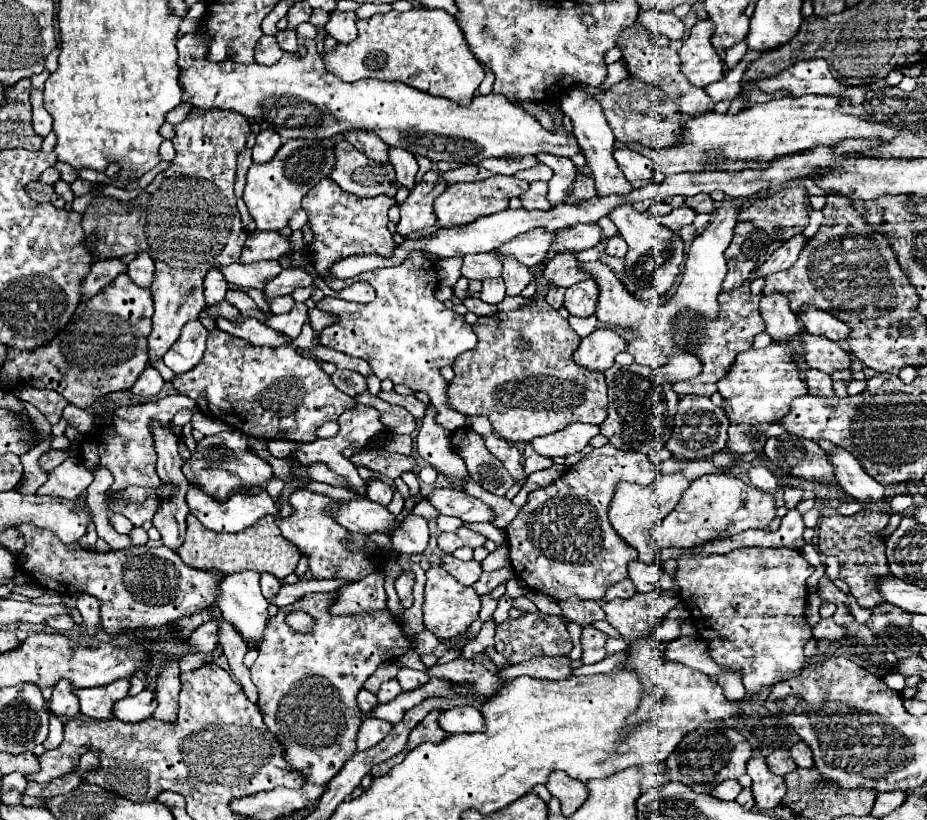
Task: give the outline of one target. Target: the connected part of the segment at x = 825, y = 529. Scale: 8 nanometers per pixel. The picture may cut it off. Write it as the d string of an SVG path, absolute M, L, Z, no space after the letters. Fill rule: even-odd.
M834 508L822 510L820 520L820 534L818 534L818 550L824 556L836 556L840 560L840 574L842 579L852 590L852 596L860 604L860 608L872 610L878 604L884 604L884 596L880 594L878 578L890 574L886 556L884 556L884 528L890 522L890 512L874 512L862 510L854 516L840 516Z

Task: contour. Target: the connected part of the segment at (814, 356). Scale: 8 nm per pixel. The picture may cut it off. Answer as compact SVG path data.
M802 332L802 342L804 342L804 358L810 368L832 374L836 370L848 370L852 364L850 354L832 340Z

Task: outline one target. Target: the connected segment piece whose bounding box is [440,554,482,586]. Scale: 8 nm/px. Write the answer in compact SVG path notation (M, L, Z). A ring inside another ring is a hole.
M446 554L446 556L442 558L440 566L442 566L452 578L456 578L456 580L458 580L460 584L464 584L464 586L472 586L472 584L480 578L480 574L482 574L482 568L480 568L480 564L478 564L476 560L462 562L462 560L456 560L456 558L450 556L450 554Z

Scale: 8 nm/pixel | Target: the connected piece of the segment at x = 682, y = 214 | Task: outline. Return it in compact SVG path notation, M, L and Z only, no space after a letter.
M680 206L680 208L672 210L668 216L664 216L664 218L660 220L660 224L662 224L662 226L666 226L666 228L670 228L672 232L678 232L682 226L692 224L692 222L694 222L694 218L696 218L696 214L694 214L690 208Z

